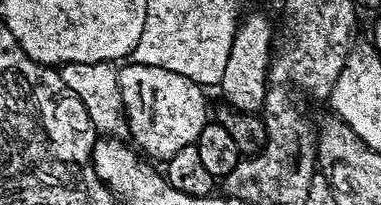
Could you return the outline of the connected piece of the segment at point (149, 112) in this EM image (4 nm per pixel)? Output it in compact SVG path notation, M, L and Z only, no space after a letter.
M126 62L124 66L117 76L132 142L153 161L167 161L179 150L194 146L209 122L205 108L195 109L195 99L203 94L201 85L171 69L159 69L155 65Z

